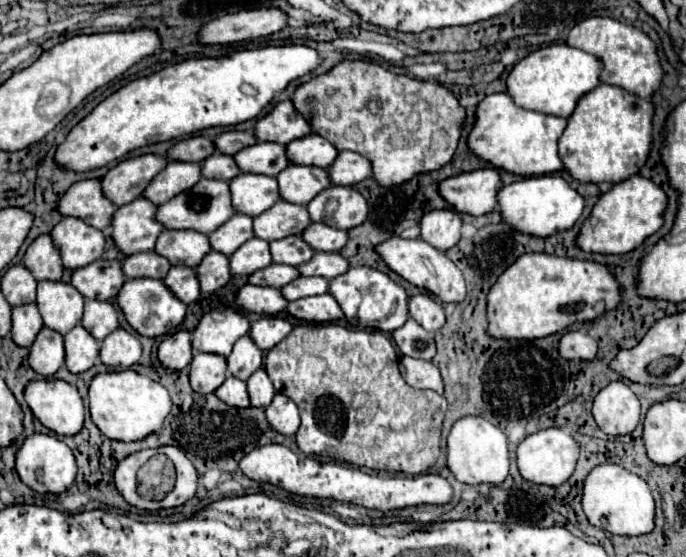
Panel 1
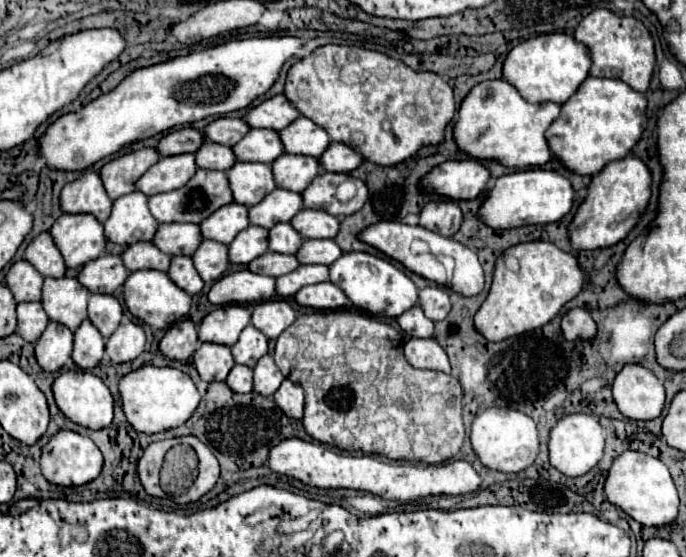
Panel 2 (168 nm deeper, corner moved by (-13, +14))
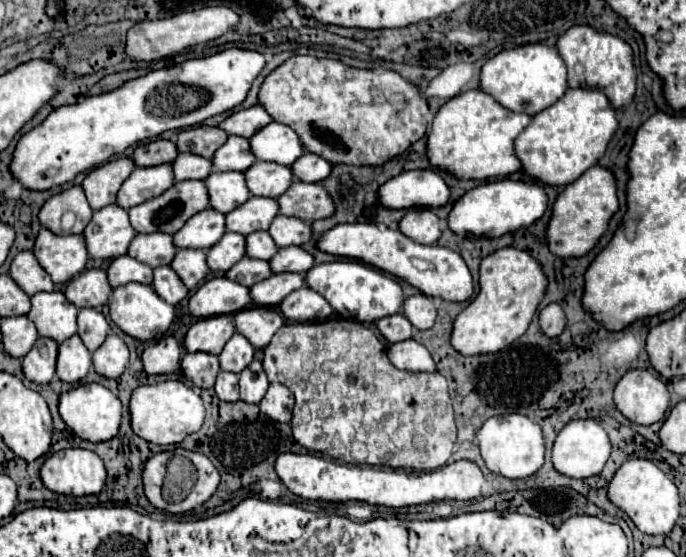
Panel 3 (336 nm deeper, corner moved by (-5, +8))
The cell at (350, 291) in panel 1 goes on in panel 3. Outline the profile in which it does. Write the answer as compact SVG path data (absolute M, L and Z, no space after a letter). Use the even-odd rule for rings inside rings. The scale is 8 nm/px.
M333 261L315 265L305 273L305 283L307 287L323 295L343 319L353 319L359 323L373 323L381 317L395 315L405 301L405 295L397 281L393 281L379 269L359 261Z

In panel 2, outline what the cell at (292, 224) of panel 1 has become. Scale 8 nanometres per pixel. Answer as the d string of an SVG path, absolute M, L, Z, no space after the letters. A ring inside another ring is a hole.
M277 187L261 203L249 209L249 221L251 225L271 229L275 223L291 221L301 209L303 209L303 197L299 193Z

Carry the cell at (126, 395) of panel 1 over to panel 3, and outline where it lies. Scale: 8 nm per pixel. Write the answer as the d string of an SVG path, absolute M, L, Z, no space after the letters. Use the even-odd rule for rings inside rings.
M163 381L157 385L143 385L131 397L131 427L149 443L177 445L187 435L199 431L205 421L203 399L181 381Z

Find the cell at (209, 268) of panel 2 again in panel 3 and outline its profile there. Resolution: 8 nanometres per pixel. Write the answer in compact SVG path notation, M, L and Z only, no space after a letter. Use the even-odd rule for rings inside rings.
M177 249L175 259L171 261L171 269L177 273L177 277L183 281L187 289L195 289L209 271L205 261L205 251Z

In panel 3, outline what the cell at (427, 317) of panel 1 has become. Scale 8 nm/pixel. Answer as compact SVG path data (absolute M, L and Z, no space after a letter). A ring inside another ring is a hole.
M423 293L407 297L403 301L401 309L403 309L403 315L409 319L409 323L419 331L431 329L435 323L435 317L437 317L437 309L435 309L431 297L427 297Z

